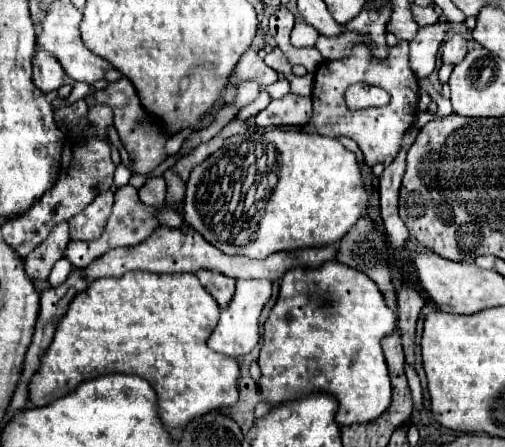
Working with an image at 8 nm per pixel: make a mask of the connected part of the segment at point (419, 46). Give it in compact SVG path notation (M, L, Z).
M436 22L430 26L418 28L416 38L410 42L410 68L416 78L428 78L434 70L438 50L450 32L448 22Z

